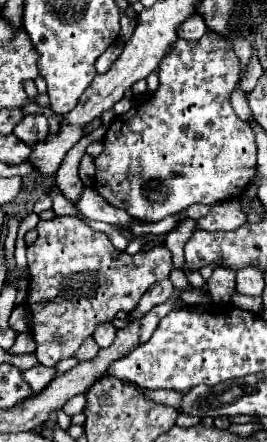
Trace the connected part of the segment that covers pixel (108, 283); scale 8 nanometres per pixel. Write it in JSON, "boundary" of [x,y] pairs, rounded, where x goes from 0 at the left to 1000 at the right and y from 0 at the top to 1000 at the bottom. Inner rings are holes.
{"boundary":[[[300,493],[150,498],[135,525],[135,548],[105,557],[112,638],[97,692],[127,719],[135,810],[165,828],[210,828],[232,810],[262,810],[352,751],[360,733],[427,724],[449,701],[487,710],[532,665],[644,611],[644,575],[622,557],[487,579],[434,566],[404,529],[345,520]]]}

